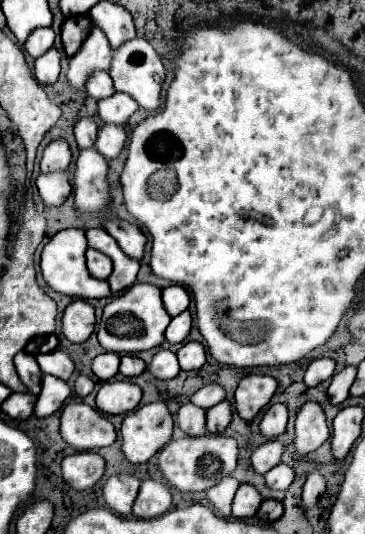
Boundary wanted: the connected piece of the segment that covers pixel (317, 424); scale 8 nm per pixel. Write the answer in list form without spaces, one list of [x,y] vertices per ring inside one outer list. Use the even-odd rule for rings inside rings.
[[[308,402],[296,416],[296,438],[294,448],[300,456],[306,456],[320,448],[330,436],[326,416],[320,404]]]

